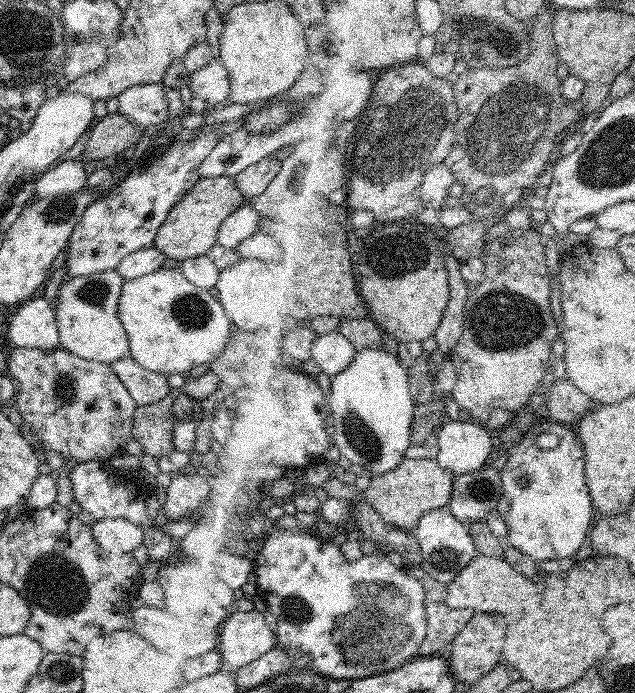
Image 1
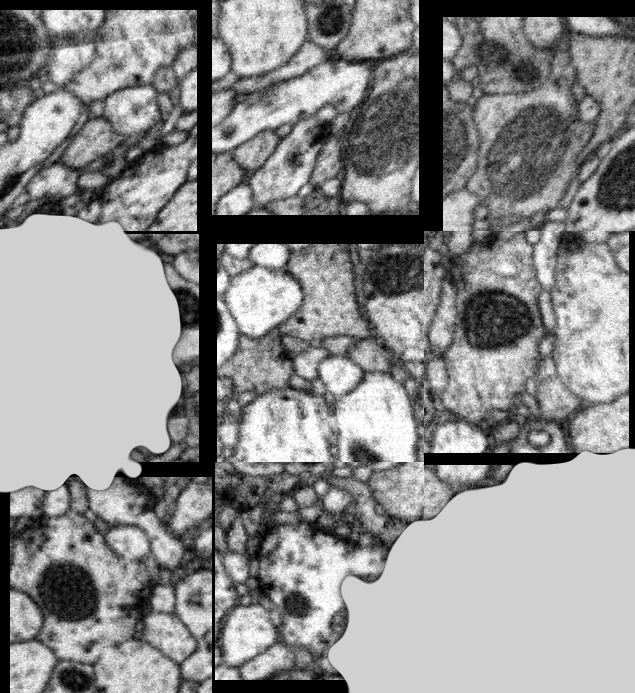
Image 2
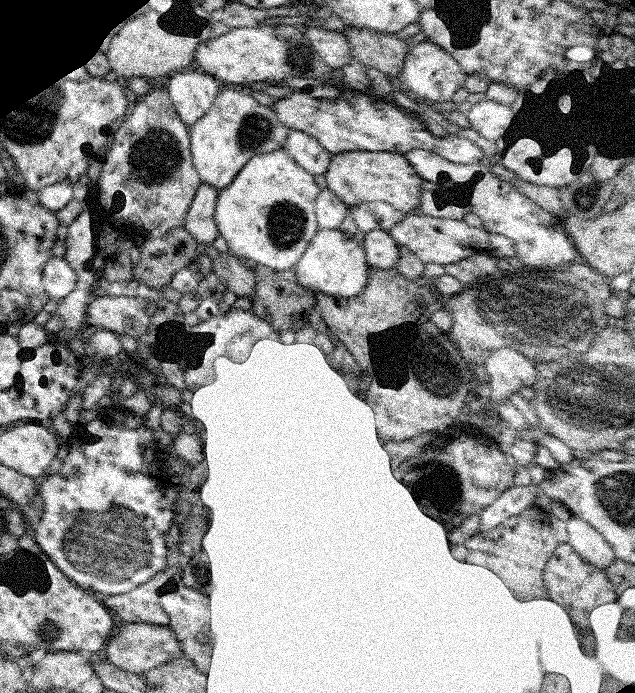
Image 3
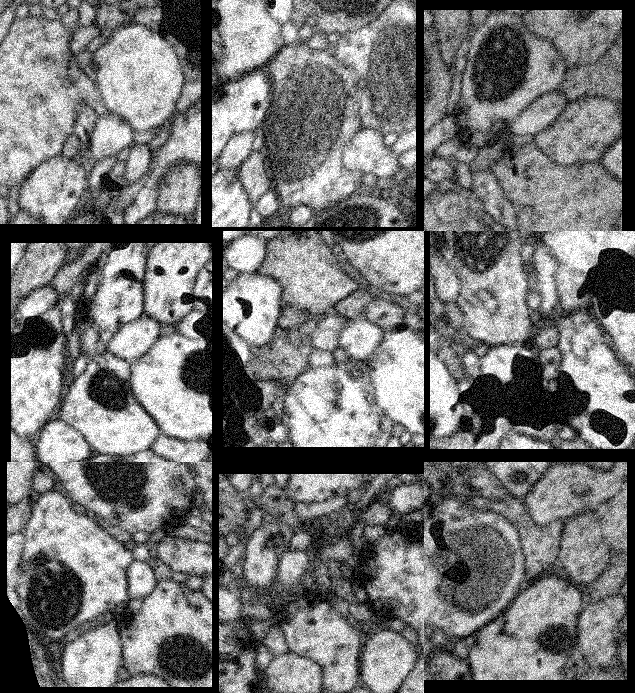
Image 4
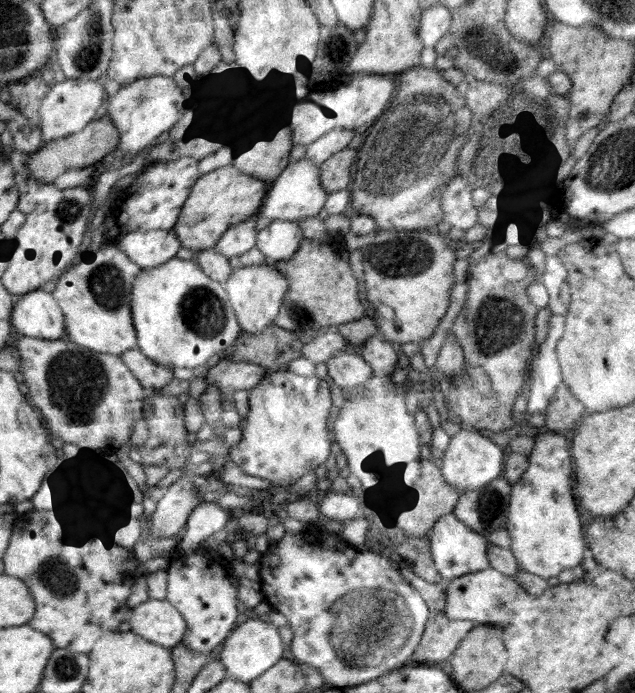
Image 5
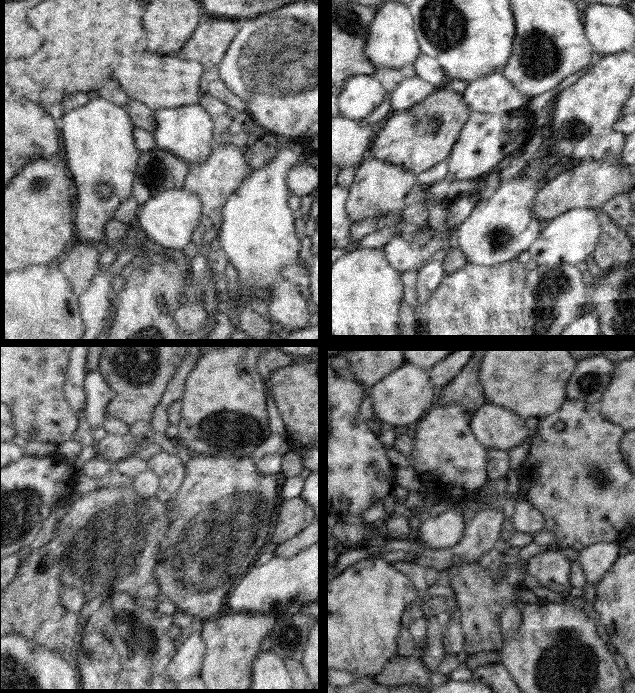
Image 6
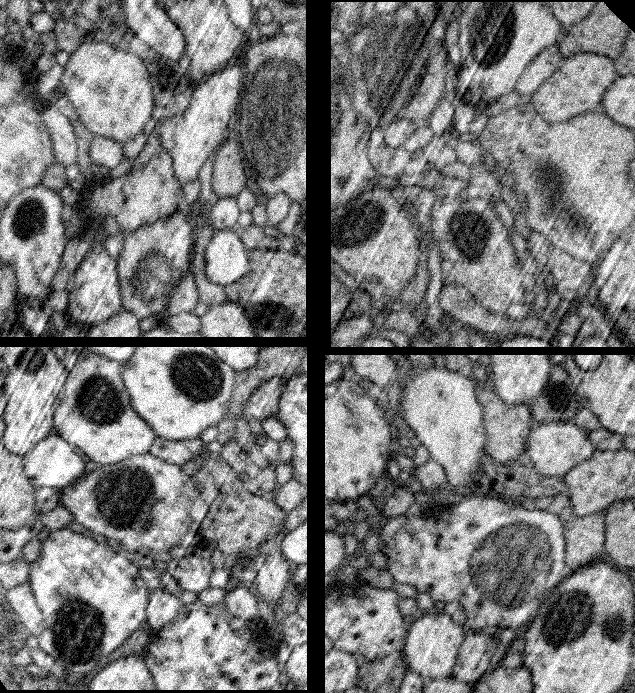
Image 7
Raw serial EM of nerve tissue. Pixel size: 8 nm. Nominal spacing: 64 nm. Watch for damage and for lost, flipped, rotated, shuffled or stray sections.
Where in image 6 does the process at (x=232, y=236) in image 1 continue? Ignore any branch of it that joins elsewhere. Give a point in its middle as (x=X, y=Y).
(x=412, y=90)

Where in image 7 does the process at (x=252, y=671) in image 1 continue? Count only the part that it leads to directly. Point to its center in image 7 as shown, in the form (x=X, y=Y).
(x=478, y=652)

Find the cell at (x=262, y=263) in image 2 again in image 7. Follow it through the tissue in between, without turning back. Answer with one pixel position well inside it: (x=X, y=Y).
(x=228, y=260)

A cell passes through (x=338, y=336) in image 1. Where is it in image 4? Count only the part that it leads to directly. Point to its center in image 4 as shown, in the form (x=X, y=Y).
(x=359, y=338)

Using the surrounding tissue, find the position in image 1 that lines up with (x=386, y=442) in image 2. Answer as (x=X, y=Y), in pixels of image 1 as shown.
(x=383, y=421)

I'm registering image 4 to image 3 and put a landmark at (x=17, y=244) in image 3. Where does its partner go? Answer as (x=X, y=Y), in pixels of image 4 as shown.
(x=180, y=623)

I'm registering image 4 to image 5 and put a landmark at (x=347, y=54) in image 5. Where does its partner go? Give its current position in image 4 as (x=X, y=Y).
(x=216, y=64)

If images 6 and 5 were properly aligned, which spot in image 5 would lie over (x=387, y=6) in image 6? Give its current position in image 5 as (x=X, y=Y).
(x=262, y=330)

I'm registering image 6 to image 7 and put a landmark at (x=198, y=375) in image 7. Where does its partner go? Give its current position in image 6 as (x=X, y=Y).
(x=439, y=21)

